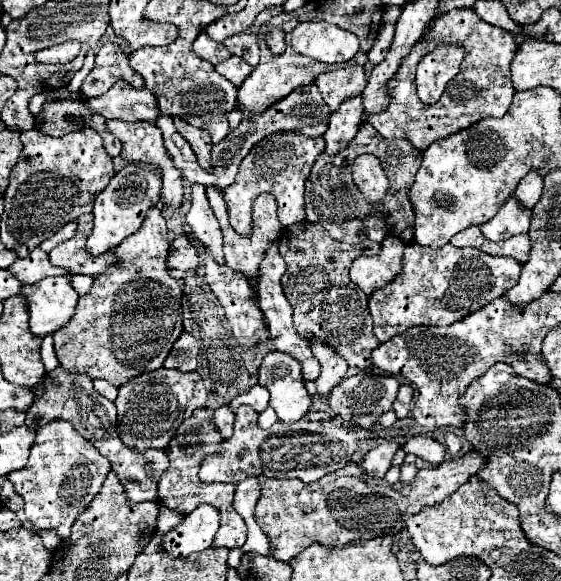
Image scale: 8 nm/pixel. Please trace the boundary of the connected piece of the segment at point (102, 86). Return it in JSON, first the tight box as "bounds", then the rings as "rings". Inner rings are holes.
{"bounds":[82,42,144,96],"rings":[[[107,42],[98,48],[95,56],[94,70],[82,84],[82,92],[86,96],[100,96],[108,90],[116,80],[126,80],[134,88],[144,86],[144,78],[132,72],[128,54],[116,43]]]}

